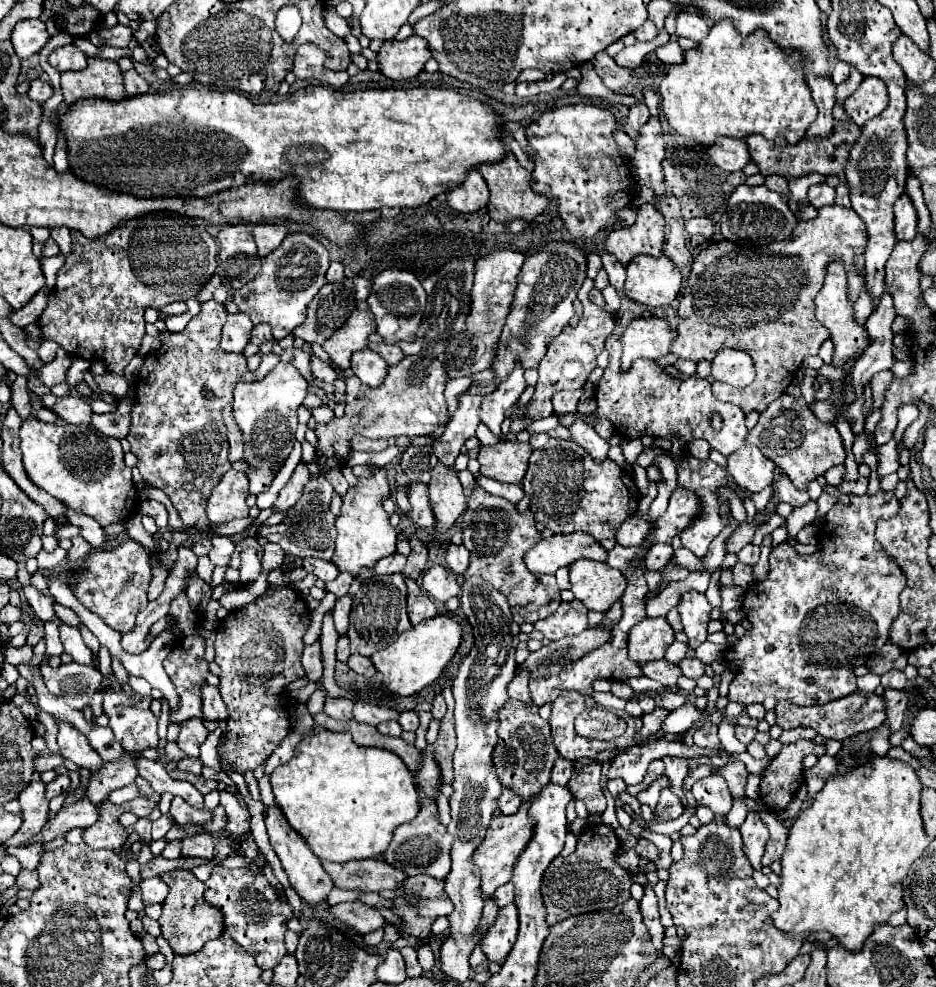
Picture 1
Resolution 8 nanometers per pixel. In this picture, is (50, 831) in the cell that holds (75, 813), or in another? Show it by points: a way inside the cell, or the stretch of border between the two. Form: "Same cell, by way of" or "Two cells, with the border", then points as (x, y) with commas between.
Same cell, by way of (62, 819)

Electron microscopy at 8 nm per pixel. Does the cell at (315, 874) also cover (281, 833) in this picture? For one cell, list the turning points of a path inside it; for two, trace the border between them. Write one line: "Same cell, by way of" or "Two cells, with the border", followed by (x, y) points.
Same cell, by way of (306, 858)

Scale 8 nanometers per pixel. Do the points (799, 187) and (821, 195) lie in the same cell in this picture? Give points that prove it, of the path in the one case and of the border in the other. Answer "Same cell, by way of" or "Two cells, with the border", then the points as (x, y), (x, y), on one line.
Two cells, with the border (808, 203), (807, 193), (809, 192), (809, 189), (811, 187), (814, 187), (815, 185), (826, 183)

